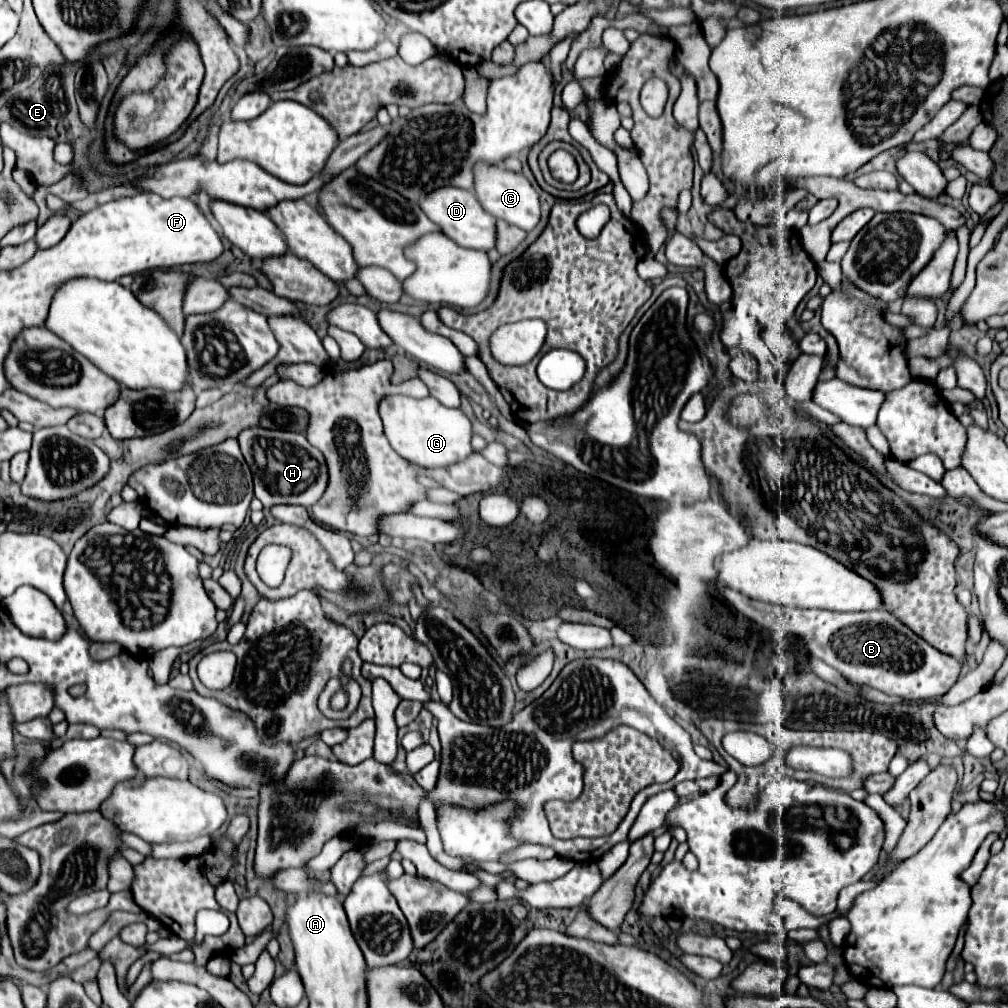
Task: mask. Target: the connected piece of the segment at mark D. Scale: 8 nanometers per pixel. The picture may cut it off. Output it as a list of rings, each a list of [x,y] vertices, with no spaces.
[[[436,188],[430,192],[424,200],[420,200],[422,212],[440,228],[442,234],[446,234],[450,240],[454,240],[458,246],[474,248],[474,250],[490,250],[496,242],[496,218],[484,212],[480,202],[476,200],[474,192],[462,190],[462,188]]]

